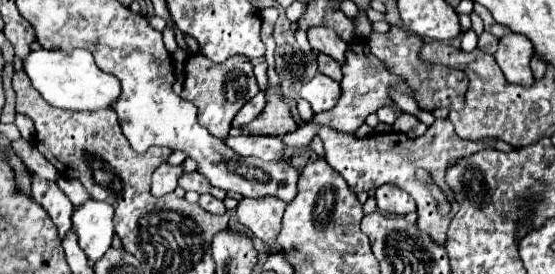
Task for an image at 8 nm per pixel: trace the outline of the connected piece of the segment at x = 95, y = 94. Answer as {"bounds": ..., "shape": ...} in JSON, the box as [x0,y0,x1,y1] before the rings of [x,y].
{"bounds":[23,50,119,110],"shape":[[[35,50],[23,60],[23,70],[29,76],[33,88],[55,108],[63,110],[101,110],[111,108],[119,98],[119,80],[97,68],[93,56],[87,50]]]}

